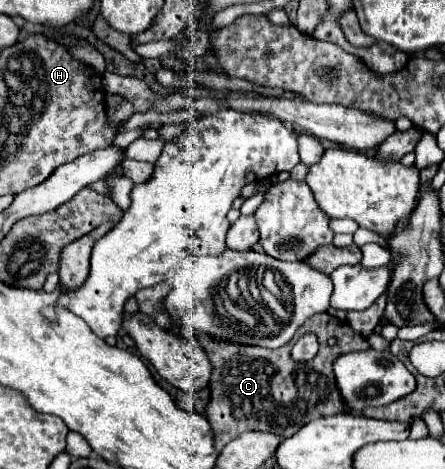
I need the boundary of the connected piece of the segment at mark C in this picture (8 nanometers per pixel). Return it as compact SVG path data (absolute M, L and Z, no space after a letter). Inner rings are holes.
M316 314L304 326L298 328L294 342L304 334L316 334L320 342L318 354L308 362L294 362L290 350L294 344L286 344L278 350L258 348L258 346L238 346L224 344L212 340L208 336L200 336L198 342L210 356L212 362L212 400L206 408L208 422L216 434L216 450L222 450L230 440L246 430L262 430L274 432L280 438L290 438L304 424L314 418L334 416L350 412L344 404L340 390L336 388L336 378L332 364L338 356L352 350L368 350L368 342L364 336L354 332L348 322L342 322L330 314ZM328 338L338 338L338 344L332 348L326 344Z

